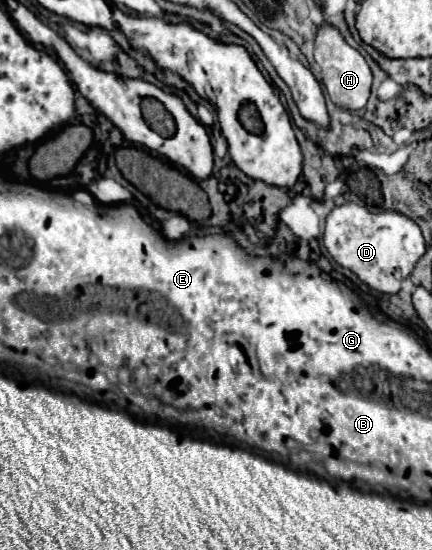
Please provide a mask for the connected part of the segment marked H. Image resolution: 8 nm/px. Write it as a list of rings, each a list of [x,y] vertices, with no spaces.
[[[325,25],[319,29],[319,35],[315,39],[315,63],[321,67],[323,85],[329,93],[331,101],[337,107],[343,107],[349,111],[357,111],[357,109],[365,107],[365,103],[369,99],[369,91],[371,91],[371,81],[373,81],[371,69],[369,69],[367,61],[363,59],[363,55],[359,51],[355,51],[353,47],[349,47],[335,27]]]

